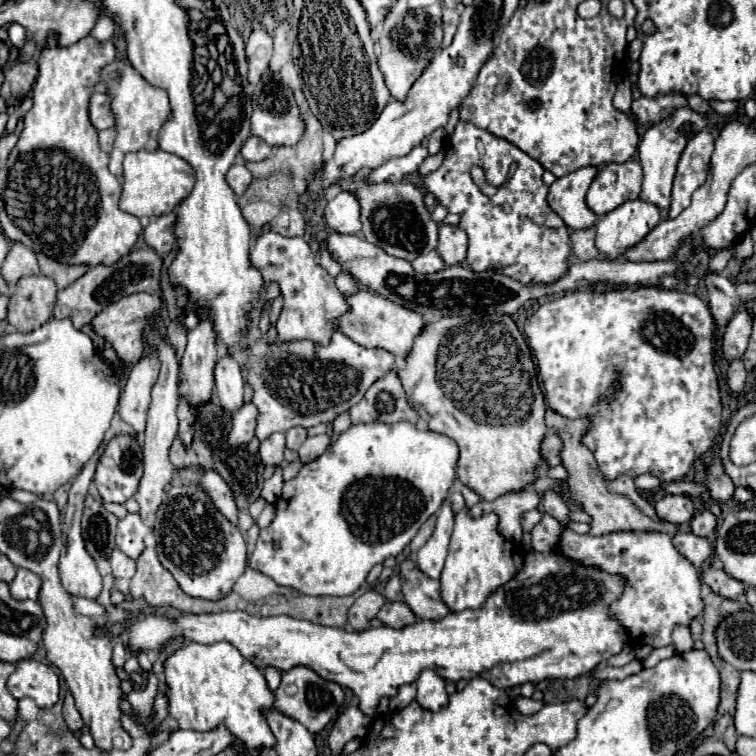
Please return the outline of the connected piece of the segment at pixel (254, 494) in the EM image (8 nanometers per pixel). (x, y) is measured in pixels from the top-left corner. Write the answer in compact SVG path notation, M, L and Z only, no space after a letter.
M211 402L199 410L199 424L195 428L195 444L191 444L191 452L179 444L179 440L173 442L169 450L169 460L173 466L183 468L183 466L205 466L209 470L215 470L219 476L225 478L225 482L231 488L235 496L235 504L239 510L247 510L261 494L263 488L263 464L259 462L257 448L247 448L247 446L229 446L227 436L231 432L231 416L223 412L223 408L217 402Z

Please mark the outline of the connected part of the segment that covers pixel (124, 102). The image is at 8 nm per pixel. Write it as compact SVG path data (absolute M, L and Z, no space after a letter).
M113 60L111 64L107 64L103 68L101 80L109 88L107 94L111 98L111 112L115 116L115 128L117 128L115 144L113 144L113 150L109 152L109 158L111 158L109 170L115 176L121 176L123 174L121 162L127 152L157 150L157 132L163 120L167 120L169 116L169 100L167 100L167 92L149 84L143 76L139 76L139 72L135 72L129 60Z

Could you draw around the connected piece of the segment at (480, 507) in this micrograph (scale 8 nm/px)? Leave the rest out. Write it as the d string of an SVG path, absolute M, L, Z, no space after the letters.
M523 490L523 492L515 492L515 494L505 494L495 498L493 502L477 502L475 506L469 508L469 514L473 518L479 518L483 514L497 514L499 524L497 530L503 538L519 542L521 540L521 532L519 532L519 518L523 512L529 512L533 508L537 508L539 504L539 496L535 490Z

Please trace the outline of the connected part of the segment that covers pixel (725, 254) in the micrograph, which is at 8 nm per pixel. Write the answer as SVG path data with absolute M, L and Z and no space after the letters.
M731 246L732 248L724 248L722 250L717 251L714 255L711 262L709 263L708 270L710 272L720 273L724 270L729 260L734 255L735 246Z

